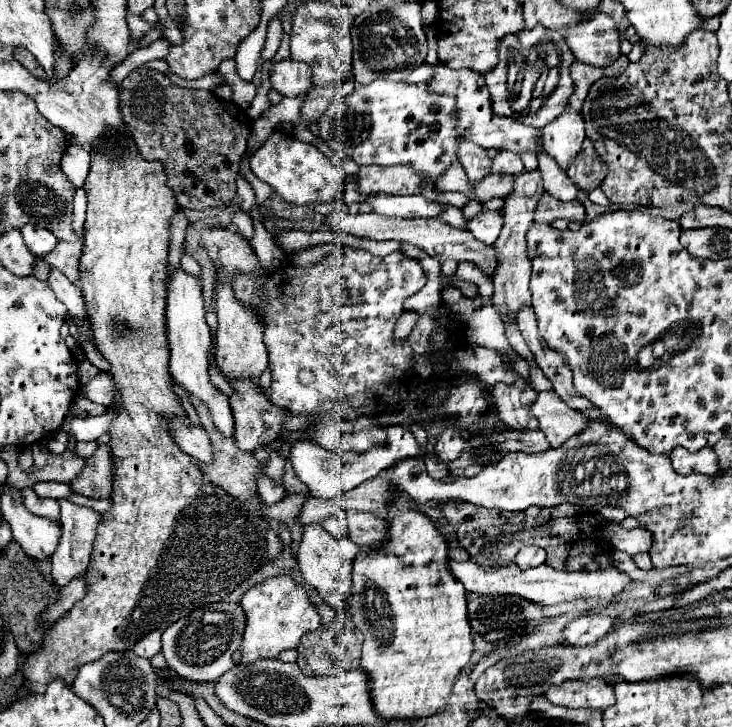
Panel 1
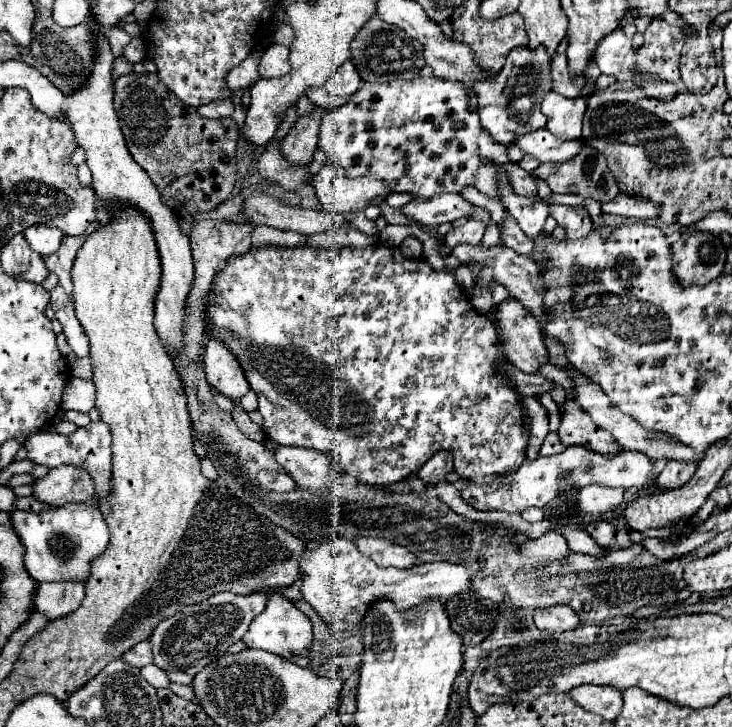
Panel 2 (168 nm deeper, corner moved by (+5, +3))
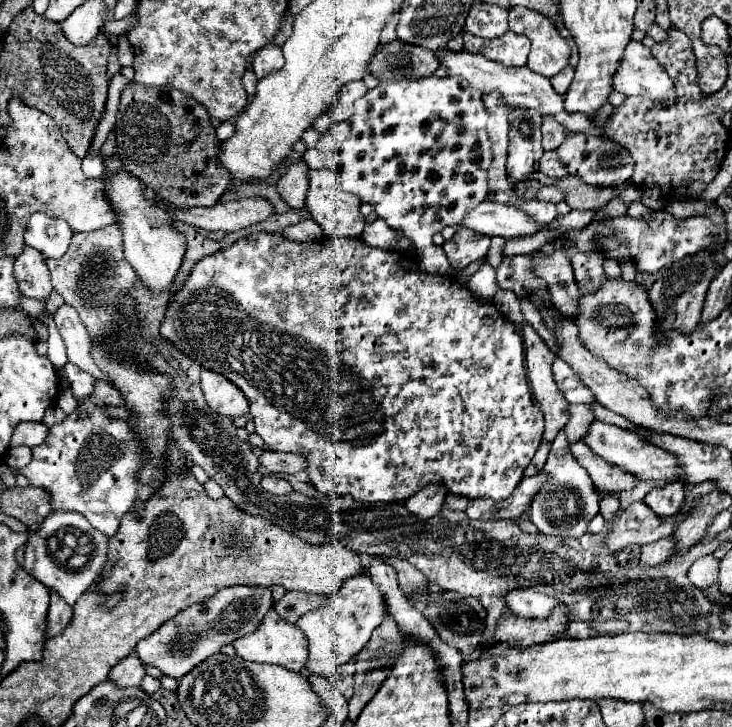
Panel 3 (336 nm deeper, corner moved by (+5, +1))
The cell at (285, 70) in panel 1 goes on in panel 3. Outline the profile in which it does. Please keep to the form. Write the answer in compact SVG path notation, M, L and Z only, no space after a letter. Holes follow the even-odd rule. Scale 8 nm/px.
M266 45L258 51L258 55L252 61L252 69L256 73L258 79L276 73L278 69L282 69L284 65L284 57L282 57L282 49L274 47L274 45Z

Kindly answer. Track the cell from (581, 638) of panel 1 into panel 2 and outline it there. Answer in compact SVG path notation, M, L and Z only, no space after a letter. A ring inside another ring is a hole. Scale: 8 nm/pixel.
M554 605L546 609L536 609L534 611L534 623L540 631L552 631L552 633L562 633L578 627L578 613L572 611L568 605Z

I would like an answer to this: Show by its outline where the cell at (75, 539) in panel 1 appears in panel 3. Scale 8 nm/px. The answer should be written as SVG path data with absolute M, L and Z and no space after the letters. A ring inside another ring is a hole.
M50 591L50 611L48 611L48 631L46 631L48 637L60 635L70 623L72 613L74 613L72 605L66 605L62 597L58 597L58 593Z

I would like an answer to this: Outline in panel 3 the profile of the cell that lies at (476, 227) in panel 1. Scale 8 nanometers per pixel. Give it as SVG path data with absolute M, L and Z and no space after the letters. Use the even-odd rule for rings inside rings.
M460 227L456 231L456 235L442 245L442 249L454 269L462 269L472 261L482 259L486 255L488 247L490 247L490 237L480 235L472 229L464 229L464 227Z

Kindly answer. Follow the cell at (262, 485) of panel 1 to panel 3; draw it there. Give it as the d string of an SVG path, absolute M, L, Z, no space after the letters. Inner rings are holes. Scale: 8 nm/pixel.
M266 475L262 479L262 487L268 491L268 493L274 493L274 495L286 495L292 491L292 485L280 477L274 477L274 475Z

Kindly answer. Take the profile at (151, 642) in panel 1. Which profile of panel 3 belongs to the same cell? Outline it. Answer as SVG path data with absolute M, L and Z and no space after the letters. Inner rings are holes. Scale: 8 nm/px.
M134 653L128 655L126 659L122 659L112 671L110 671L110 679L120 685L120 687L130 687L130 685L140 685L142 677L146 675L146 665L140 661L140 657L136 657Z

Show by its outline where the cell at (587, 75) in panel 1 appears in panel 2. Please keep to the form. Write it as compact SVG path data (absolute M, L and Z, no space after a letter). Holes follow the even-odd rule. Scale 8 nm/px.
M554 55L550 67L552 67L552 89L560 95L566 95L566 97L578 97L586 79L574 81L574 77L568 73L566 57L564 55Z

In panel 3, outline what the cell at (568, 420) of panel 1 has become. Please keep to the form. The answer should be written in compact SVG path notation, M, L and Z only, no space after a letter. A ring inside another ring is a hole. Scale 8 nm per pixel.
M592 421L588 425L588 431L582 437L582 441L594 453L598 453L598 457L608 461L610 465L618 465L618 467L626 469L628 473L632 473L638 479L664 479L664 481L684 479L684 477L680 477L680 469L678 469L676 459L668 451L664 451L660 447L654 447L652 443L642 441L636 433L624 431L624 429L616 427L616 425L608 425L608 423L602 423L602 421Z

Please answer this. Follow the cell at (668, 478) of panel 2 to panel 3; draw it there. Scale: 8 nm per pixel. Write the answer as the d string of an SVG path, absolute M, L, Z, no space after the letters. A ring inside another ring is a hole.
M676 479L672 483L666 483L664 487L652 489L644 497L644 503L650 505L650 509L654 513L658 513L660 517L670 517L670 515L678 513L680 505L684 501L684 495L686 495L686 485Z

